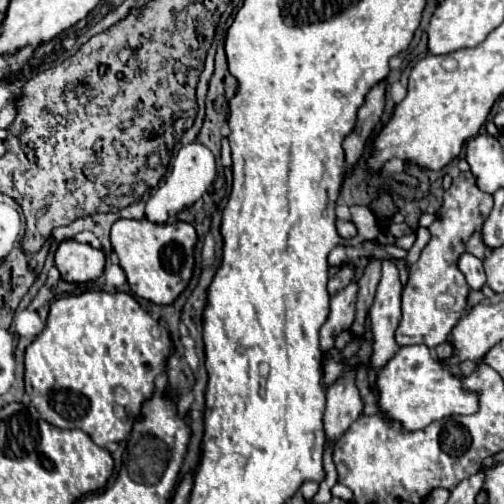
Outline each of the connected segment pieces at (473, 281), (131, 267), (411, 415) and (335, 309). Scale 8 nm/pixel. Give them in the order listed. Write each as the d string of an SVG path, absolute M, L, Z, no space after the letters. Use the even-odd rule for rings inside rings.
M463 253L457 261L461 273L467 277L467 283L471 289L481 289L485 283L485 271L483 271L483 263L481 259L477 259L471 253Z
M119 219L111 227L111 243L119 257L129 287L137 297L143 297L157 305L171 305L179 293L187 287L195 267L195 243L197 233L189 223L157 225L147 219Z
M425 345L401 347L379 371L371 387L379 415L387 423L399 423L403 431L417 431L433 421L451 415L471 415L477 411L477 395L461 389L461 377L451 375Z
M351 281L345 289L341 289L337 295L331 297L331 311L327 315L325 325L321 327L321 349L323 353L333 347L335 337L343 331L349 329L355 321L355 311L357 311L357 281Z

